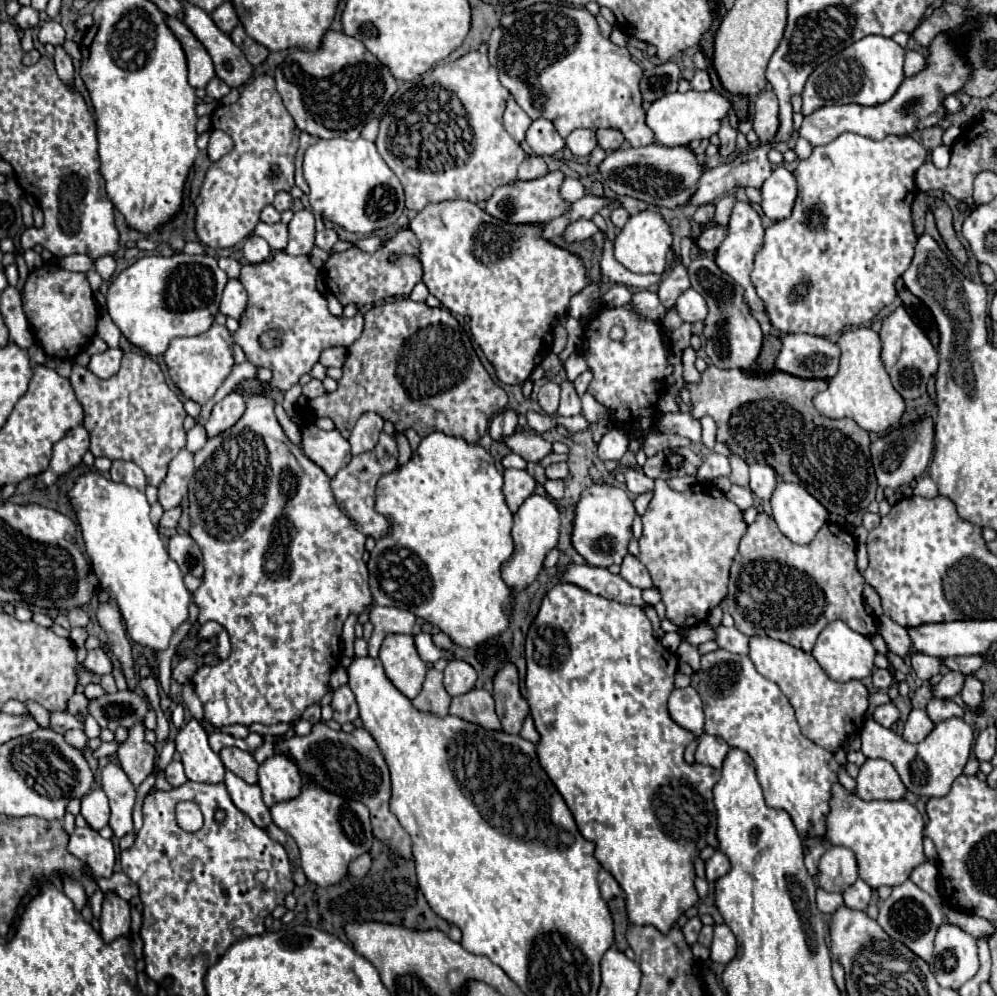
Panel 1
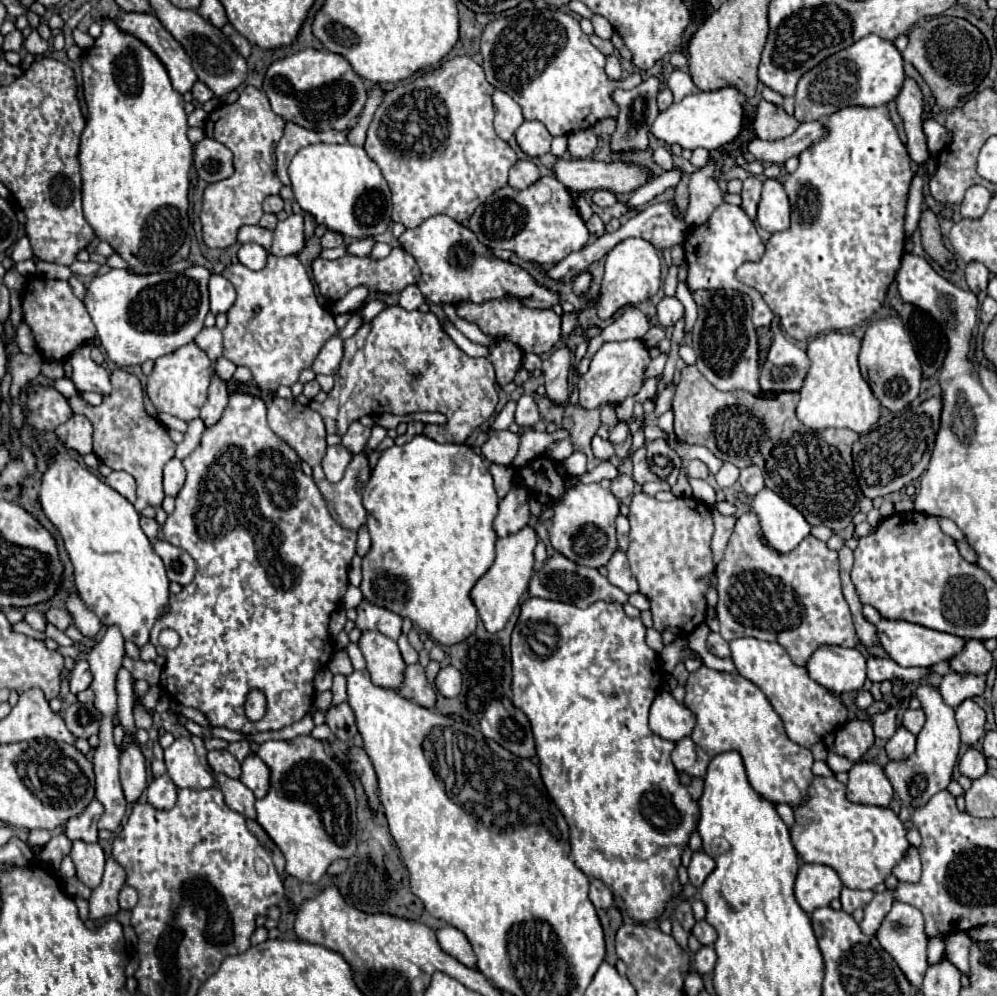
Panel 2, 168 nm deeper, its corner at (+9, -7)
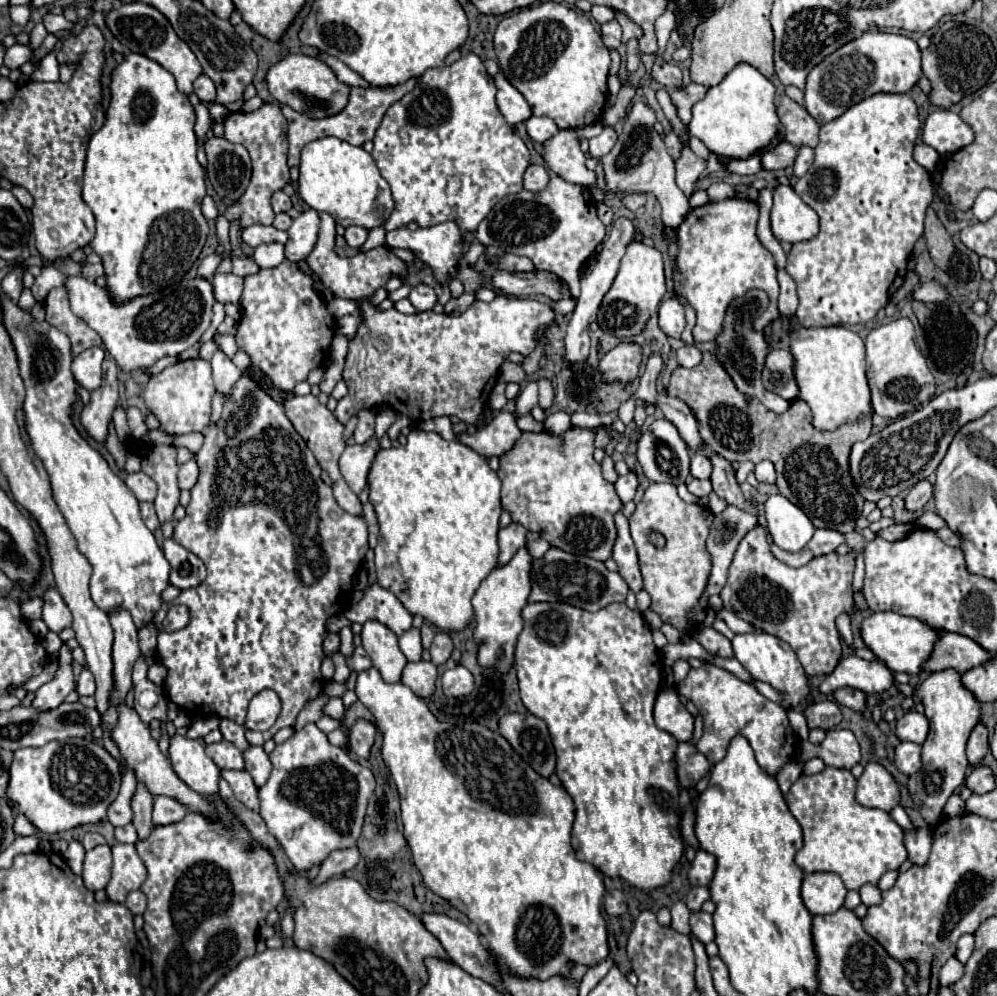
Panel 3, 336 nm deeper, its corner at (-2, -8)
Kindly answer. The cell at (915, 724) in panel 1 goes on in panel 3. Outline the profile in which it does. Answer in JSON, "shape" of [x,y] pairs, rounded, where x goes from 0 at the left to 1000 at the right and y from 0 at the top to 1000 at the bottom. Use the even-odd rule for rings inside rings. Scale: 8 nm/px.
{"shape":[[[904,745],[898,753],[898,769],[906,777],[918,777],[924,771],[924,749],[918,745]]]}

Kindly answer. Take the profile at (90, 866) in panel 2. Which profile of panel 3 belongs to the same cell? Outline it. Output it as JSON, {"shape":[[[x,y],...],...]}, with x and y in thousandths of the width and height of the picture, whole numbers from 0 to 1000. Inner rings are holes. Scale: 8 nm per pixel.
{"shape":[[[107,847],[85,855],[83,886],[91,896],[103,894],[111,882],[111,851]]]}

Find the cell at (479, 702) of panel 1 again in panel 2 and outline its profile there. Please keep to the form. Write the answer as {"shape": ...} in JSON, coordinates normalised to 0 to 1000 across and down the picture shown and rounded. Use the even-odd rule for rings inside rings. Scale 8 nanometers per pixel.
{"shape":[[[407,668],[405,672],[405,682],[403,688],[399,692],[399,696],[423,710],[435,712],[437,710],[437,696],[433,692],[433,688],[427,684],[425,678],[425,670],[423,668]]]}

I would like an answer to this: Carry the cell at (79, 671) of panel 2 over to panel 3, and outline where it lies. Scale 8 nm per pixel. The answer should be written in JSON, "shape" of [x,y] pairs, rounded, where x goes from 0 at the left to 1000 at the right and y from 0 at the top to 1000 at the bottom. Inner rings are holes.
{"shape":[[[83,673],[77,683],[77,695],[79,699],[93,699],[95,697],[95,681],[89,673]]]}

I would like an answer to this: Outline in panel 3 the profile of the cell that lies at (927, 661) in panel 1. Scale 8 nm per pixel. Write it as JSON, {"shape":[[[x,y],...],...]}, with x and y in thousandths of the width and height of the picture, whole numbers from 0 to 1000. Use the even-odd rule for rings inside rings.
{"shape":[[[958,673],[936,675],[926,683],[922,691],[922,701],[928,709],[928,719],[932,723],[932,737],[930,737],[930,743],[926,745],[926,769],[920,777],[912,779],[910,793],[932,831],[940,827],[952,799],[968,783],[968,775],[972,771],[968,749],[970,749],[970,741],[974,733],[978,731],[984,719],[982,705],[970,691],[966,691],[962,681],[964,679]]]}

